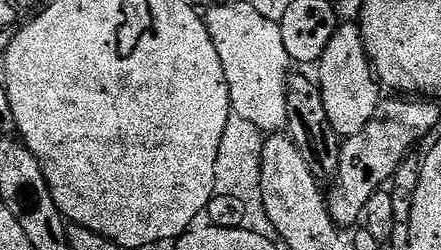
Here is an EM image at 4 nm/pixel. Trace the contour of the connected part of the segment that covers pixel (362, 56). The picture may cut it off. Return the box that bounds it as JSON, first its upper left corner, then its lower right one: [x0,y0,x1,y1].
[319,23,383,138]

